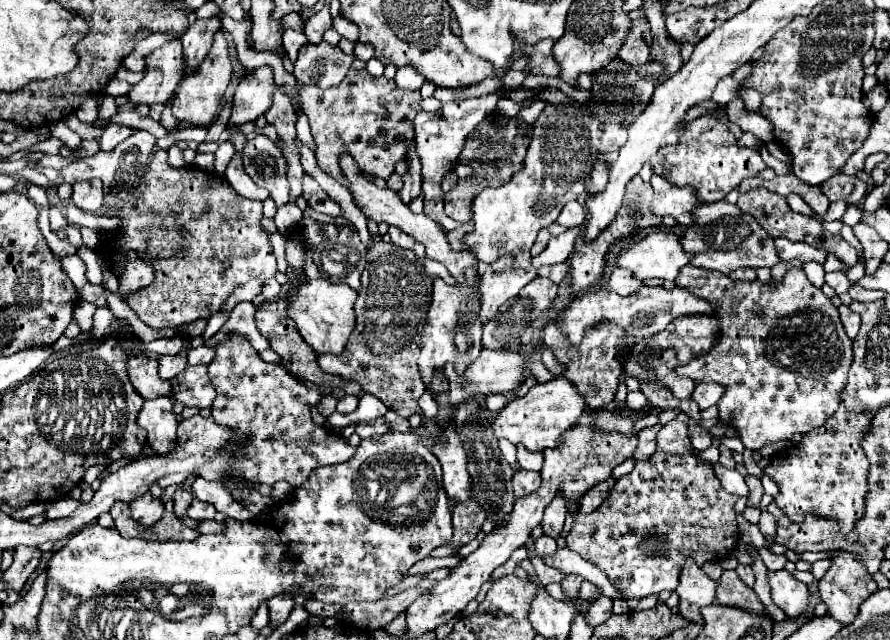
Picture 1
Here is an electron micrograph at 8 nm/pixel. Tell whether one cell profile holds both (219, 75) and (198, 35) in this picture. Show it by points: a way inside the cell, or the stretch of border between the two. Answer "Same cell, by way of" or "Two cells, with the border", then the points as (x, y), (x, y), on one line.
Two cells, with the border (195, 71), (205, 60), (205, 55), (208, 55), (210, 48), (213, 46), (214, 36), (219, 32)

